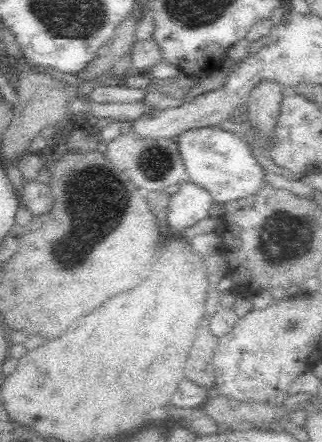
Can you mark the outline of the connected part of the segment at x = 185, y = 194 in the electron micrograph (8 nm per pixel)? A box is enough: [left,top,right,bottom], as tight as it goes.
[162,180,211,232]

